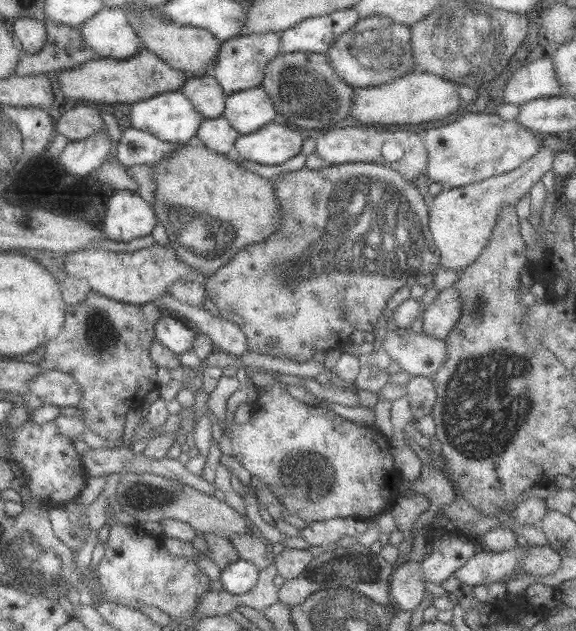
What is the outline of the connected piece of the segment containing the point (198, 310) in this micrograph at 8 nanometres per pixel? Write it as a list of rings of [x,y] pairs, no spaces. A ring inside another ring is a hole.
[[[170,295],[158,297],[156,305],[162,311],[187,321],[197,333],[210,338],[215,350],[234,356],[244,355],[248,352],[246,336],[234,323],[214,317],[201,307],[180,303]]]

